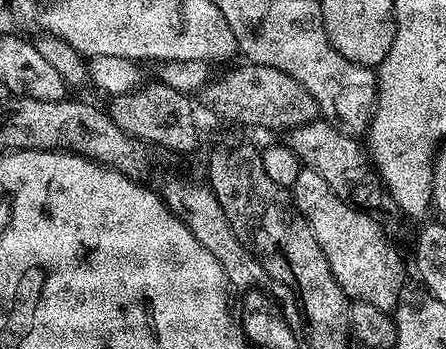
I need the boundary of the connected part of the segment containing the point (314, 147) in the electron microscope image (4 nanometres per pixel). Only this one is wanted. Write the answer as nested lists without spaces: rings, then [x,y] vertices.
[[[314,120],[302,126],[296,126],[287,134],[287,145],[299,156],[302,167],[306,170],[319,172],[323,180],[344,202],[349,202],[370,212],[378,212],[386,205],[390,205],[391,199],[381,182],[381,177],[373,169],[373,163],[367,157],[366,151],[357,143],[356,137],[350,136],[341,129],[340,125],[332,121],[321,122]]]

